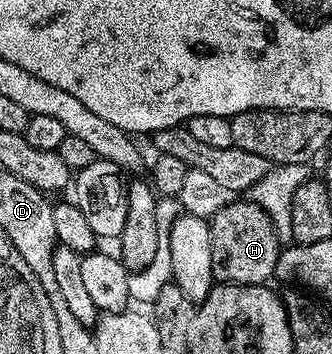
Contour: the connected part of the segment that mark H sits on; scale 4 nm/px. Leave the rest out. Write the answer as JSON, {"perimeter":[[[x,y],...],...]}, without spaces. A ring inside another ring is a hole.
{"perimeter":[[[232,200],[221,212],[217,212],[211,223],[211,255],[213,256],[213,276],[216,283],[233,286],[261,286],[270,283],[275,278],[275,269],[279,259],[281,243],[279,233],[273,228],[273,220],[257,204],[250,200]]]}

